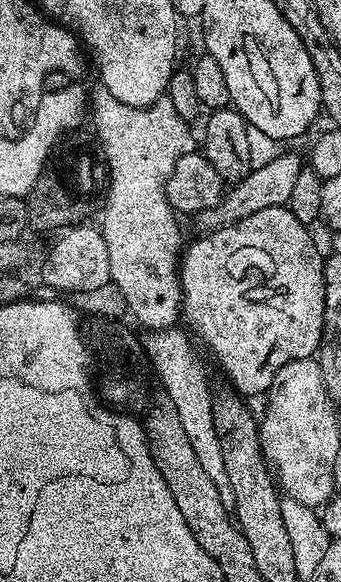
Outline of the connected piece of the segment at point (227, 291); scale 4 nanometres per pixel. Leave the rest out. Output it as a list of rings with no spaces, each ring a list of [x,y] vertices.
[[[288,207],[268,208],[259,210],[259,214],[251,214],[239,222],[229,224],[226,228],[220,228],[208,234],[198,235],[197,241],[193,245],[184,249],[183,255],[179,260],[179,275],[181,277],[181,309],[183,320],[189,323],[188,331],[198,340],[209,347],[211,355],[217,359],[219,367],[225,371],[225,376],[230,380],[232,391],[240,394],[242,397],[249,396],[260,397],[268,393],[271,382],[275,374],[287,362],[296,360],[308,360],[316,357],[317,348],[321,345],[321,335],[323,334],[323,306],[325,305],[325,283],[323,282],[323,270],[325,262],[322,253],[317,253],[317,244],[313,241],[310,229],[295,214],[289,212]]]

